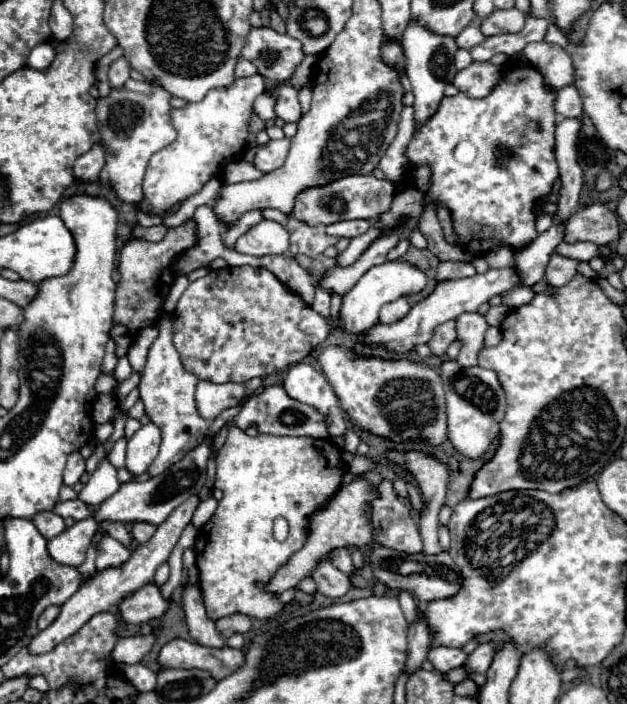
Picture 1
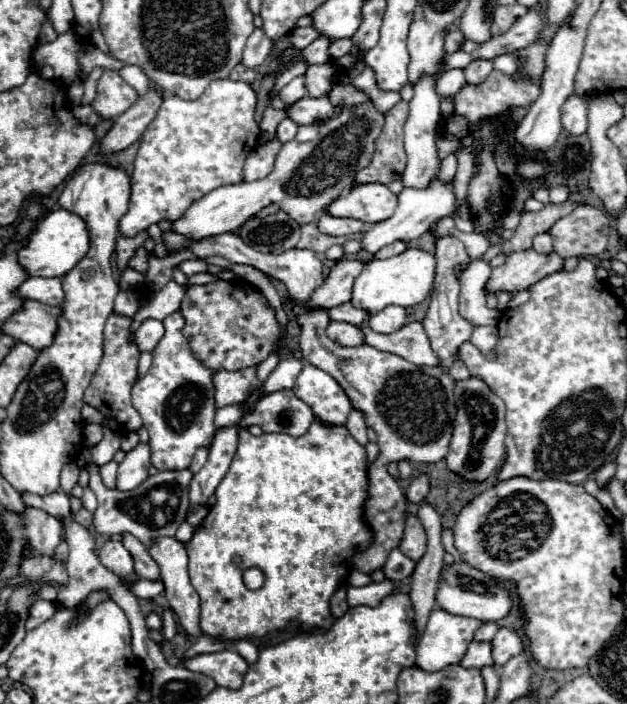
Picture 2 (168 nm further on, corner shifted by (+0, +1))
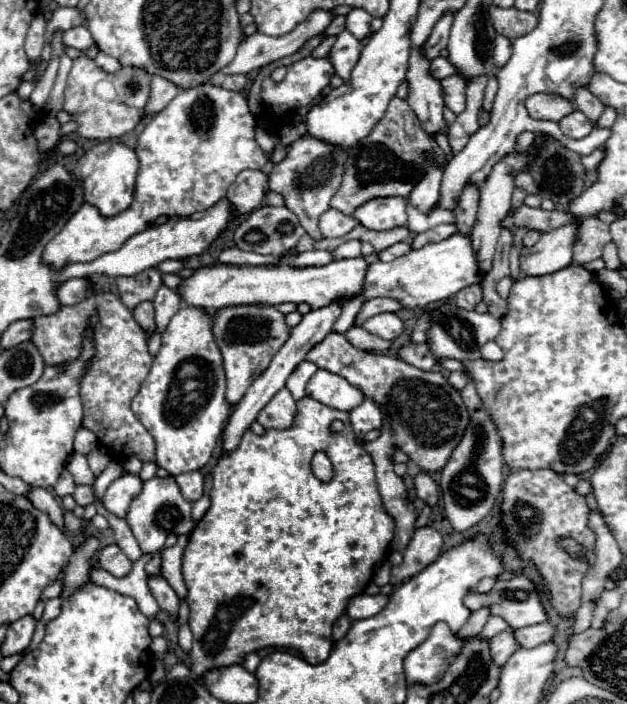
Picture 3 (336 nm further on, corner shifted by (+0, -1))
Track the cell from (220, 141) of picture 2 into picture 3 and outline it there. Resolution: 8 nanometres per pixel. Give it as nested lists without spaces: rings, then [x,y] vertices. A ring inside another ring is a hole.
[[[201,84],[189,90],[181,90],[163,112],[155,114],[147,122],[145,130],[139,134],[135,148],[139,158],[139,174],[131,206],[119,216],[101,218],[95,206],[83,204],[67,220],[61,232],[55,234],[53,240],[47,244],[47,248],[43,250],[43,264],[59,272],[59,268],[65,268],[67,264],[91,262],[95,260],[95,256],[101,256],[103,252],[113,252],[115,248],[121,248],[131,236],[143,232],[145,224],[153,222],[157,216],[189,216],[193,212],[211,208],[219,198],[227,194],[227,188],[235,182],[241,170],[263,168],[265,154],[255,142],[255,130],[257,130],[255,116],[249,112],[247,98],[241,92],[225,90],[213,84]]]

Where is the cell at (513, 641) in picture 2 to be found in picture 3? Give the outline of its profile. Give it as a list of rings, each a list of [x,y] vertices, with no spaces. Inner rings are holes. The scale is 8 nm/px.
[[[547,622],[545,624],[533,624],[533,626],[513,630],[513,636],[521,648],[535,648],[553,636],[553,628]]]

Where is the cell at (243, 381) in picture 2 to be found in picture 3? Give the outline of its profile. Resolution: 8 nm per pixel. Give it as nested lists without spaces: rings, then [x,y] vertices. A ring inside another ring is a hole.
[[[229,306],[215,312],[213,336],[223,354],[223,368],[227,378],[225,400],[235,406],[243,398],[251,382],[269,366],[277,350],[287,342],[289,326],[285,324],[285,316],[275,310],[275,306]]]

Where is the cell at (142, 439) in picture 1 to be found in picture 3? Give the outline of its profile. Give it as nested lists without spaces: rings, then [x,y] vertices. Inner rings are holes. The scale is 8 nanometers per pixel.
[[[125,472],[121,478],[117,478],[105,492],[103,496],[103,506],[113,512],[115,516],[123,518],[127,514],[129,502],[141,492],[143,480],[137,474]]]

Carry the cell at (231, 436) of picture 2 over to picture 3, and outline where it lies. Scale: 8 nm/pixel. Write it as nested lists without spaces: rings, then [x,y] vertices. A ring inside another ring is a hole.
[[[339,298],[339,300],[335,300],[335,302],[331,302],[331,304],[323,306],[323,308],[311,310],[309,314],[303,316],[303,320],[301,320],[297,326],[291,328],[289,340],[287,340],[287,342],[281,346],[281,350],[275,354],[275,358],[271,360],[269,368],[249,386],[247,394],[245,394],[243,400],[235,406],[233,414],[229,416],[227,426],[225,426],[225,430],[223,430],[223,448],[221,448],[221,454],[231,454],[233,450],[237,450],[237,446],[239,446],[239,442],[241,442],[241,436],[251,428],[251,424],[255,422],[257,414],[263,410],[263,406],[285,386],[287,376],[297,368],[299,362],[305,360],[305,354],[307,354],[319,340],[323,340],[323,336],[327,336],[327,332],[333,330],[333,324],[335,324],[335,320],[337,320],[339,314],[341,314],[343,302],[345,302],[345,298]]]

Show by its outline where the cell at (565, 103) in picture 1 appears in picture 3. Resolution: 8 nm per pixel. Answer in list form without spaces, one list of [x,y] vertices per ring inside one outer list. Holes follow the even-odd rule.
[[[573,110],[563,120],[559,120],[559,128],[569,138],[583,138],[593,130],[593,124],[589,122],[589,118],[581,110]]]

